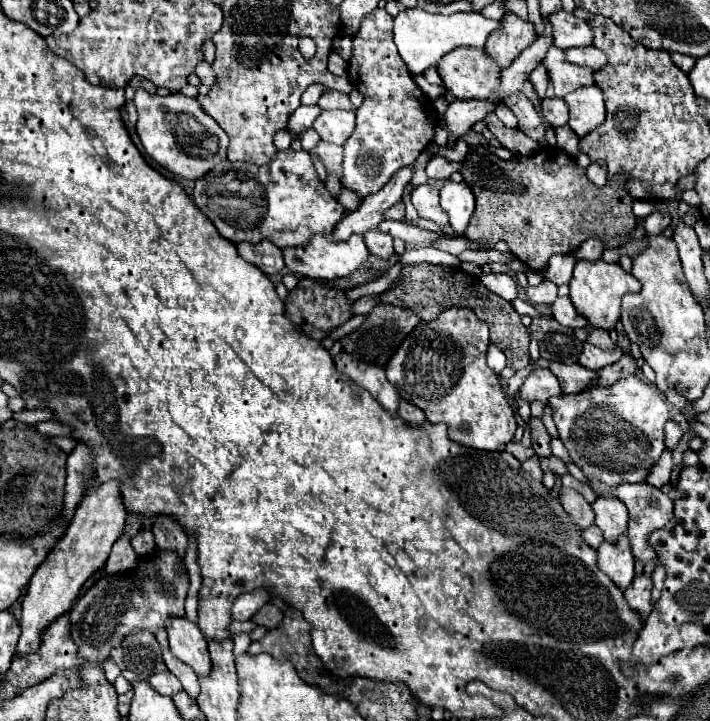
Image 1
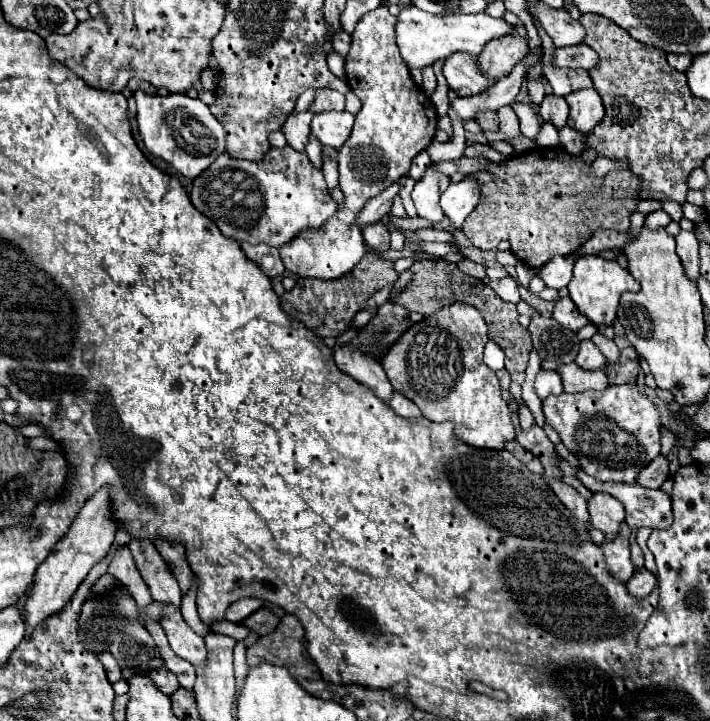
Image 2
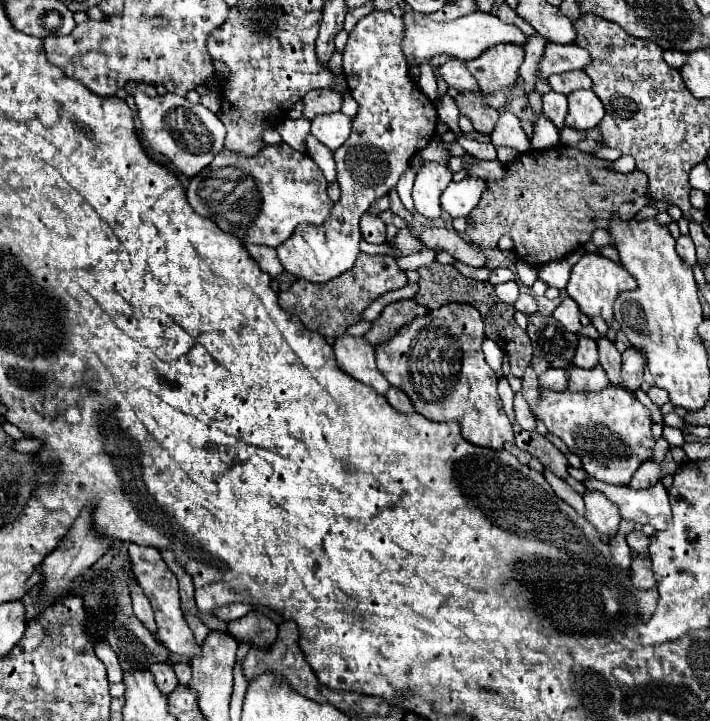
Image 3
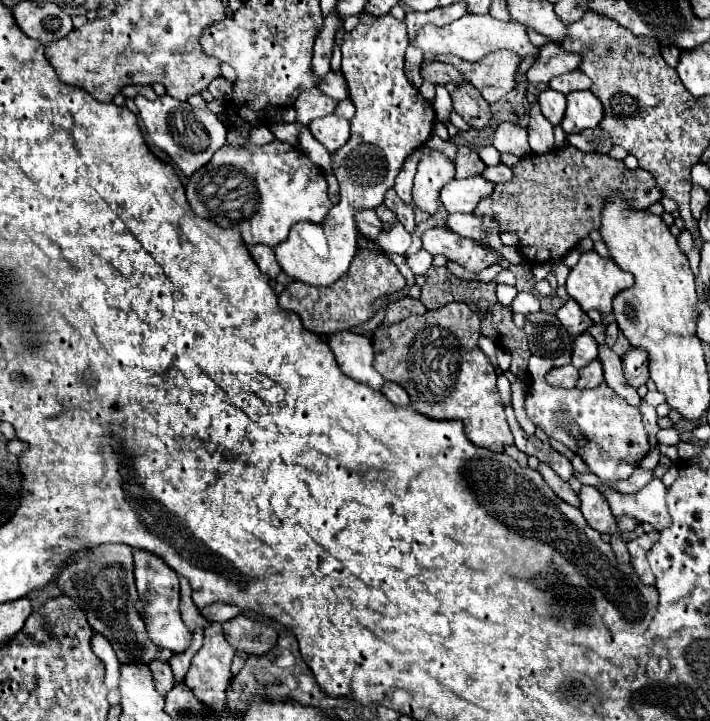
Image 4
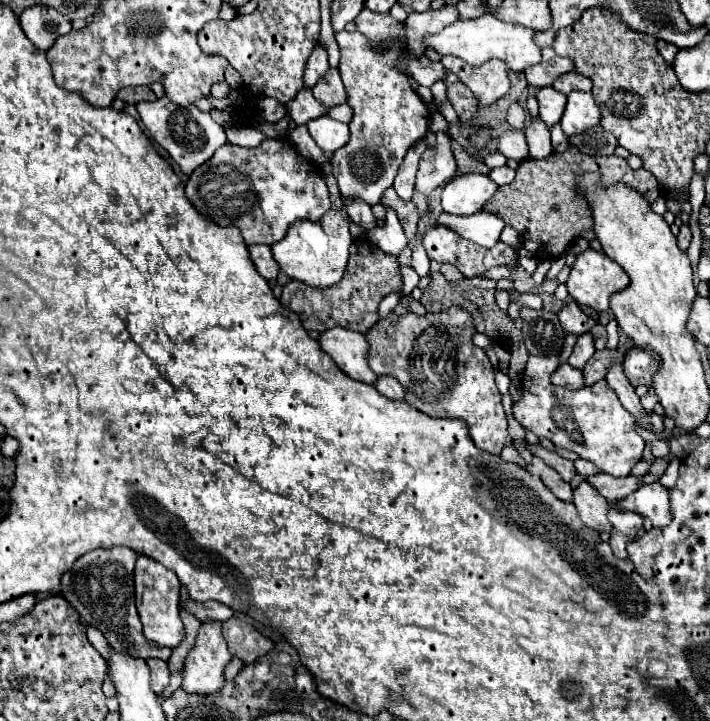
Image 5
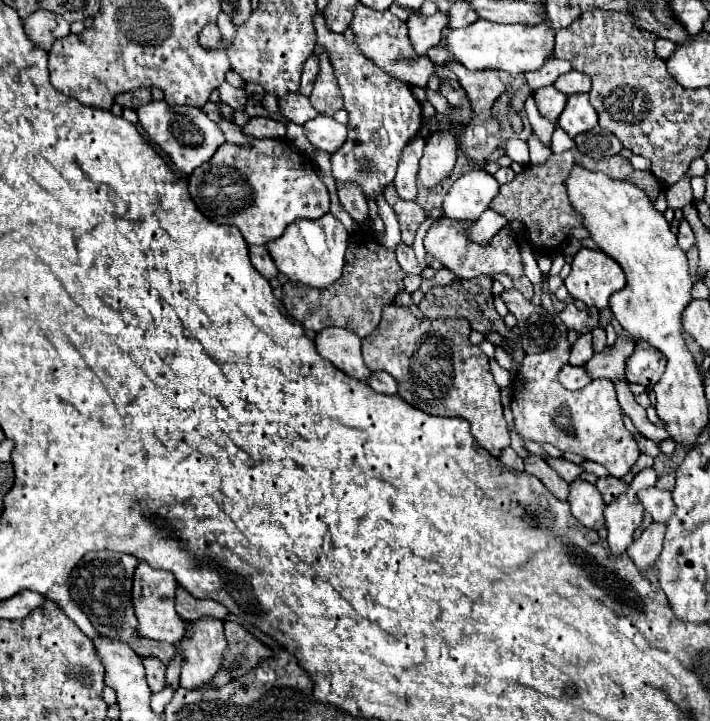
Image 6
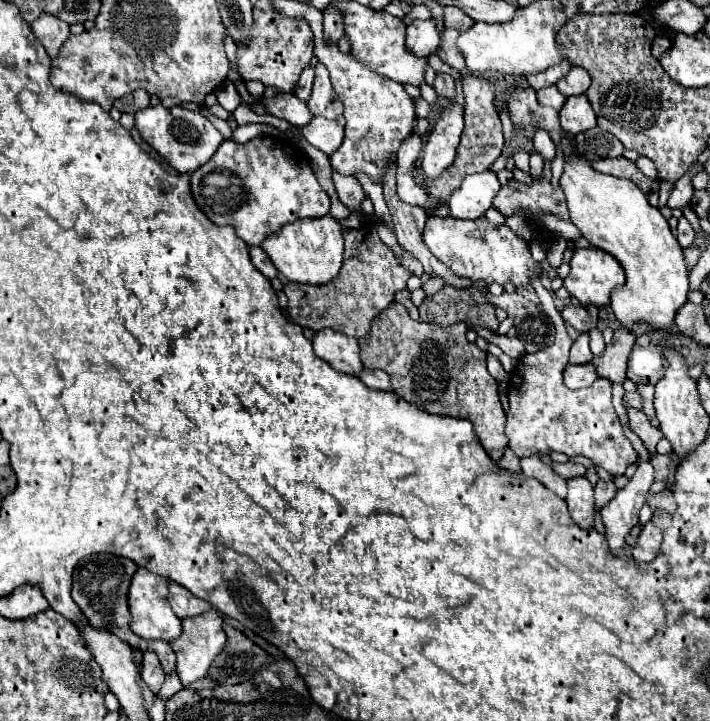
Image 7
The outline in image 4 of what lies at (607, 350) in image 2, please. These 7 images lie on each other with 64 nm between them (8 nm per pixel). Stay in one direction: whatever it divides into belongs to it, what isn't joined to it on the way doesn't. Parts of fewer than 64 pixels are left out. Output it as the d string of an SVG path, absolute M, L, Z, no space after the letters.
M602 344L598 358L600 358L602 366L604 366L604 380L606 380L606 384L608 384L618 396L622 396L628 404L632 404L632 406L638 408L640 402L642 402L642 398L640 398L638 392L626 382L624 372L622 372L620 356L616 356L606 344Z

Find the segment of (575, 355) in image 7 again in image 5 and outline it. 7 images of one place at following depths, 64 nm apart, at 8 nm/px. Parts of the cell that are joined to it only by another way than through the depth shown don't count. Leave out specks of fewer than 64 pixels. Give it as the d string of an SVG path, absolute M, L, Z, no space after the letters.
M590 332L588 334L582 334L582 336L578 336L578 342L576 342L574 350L572 350L572 356L568 358L568 364L574 366L574 368L584 368L584 364L592 358L594 352L596 350L594 350L592 334Z

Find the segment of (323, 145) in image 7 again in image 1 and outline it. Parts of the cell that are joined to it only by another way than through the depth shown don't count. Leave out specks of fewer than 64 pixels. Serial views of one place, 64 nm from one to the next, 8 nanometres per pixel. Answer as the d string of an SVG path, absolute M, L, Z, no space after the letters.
M326 110L314 120L314 130L324 142L344 144L356 126L356 114L350 110Z

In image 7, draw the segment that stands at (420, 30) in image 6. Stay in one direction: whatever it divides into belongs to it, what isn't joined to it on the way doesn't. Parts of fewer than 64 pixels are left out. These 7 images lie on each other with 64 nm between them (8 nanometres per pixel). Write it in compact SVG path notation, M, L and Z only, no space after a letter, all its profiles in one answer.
M414 20L406 28L406 48L418 58L430 56L438 48L438 32L434 20Z

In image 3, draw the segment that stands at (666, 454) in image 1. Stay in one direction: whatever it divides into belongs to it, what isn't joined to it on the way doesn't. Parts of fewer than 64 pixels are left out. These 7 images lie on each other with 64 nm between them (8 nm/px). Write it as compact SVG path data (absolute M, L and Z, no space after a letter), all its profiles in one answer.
M644 462L636 472L634 472L634 476L632 476L632 480L630 480L630 488L648 488L648 486L652 486L652 484L656 484L660 480L660 466L656 464L656 462Z

